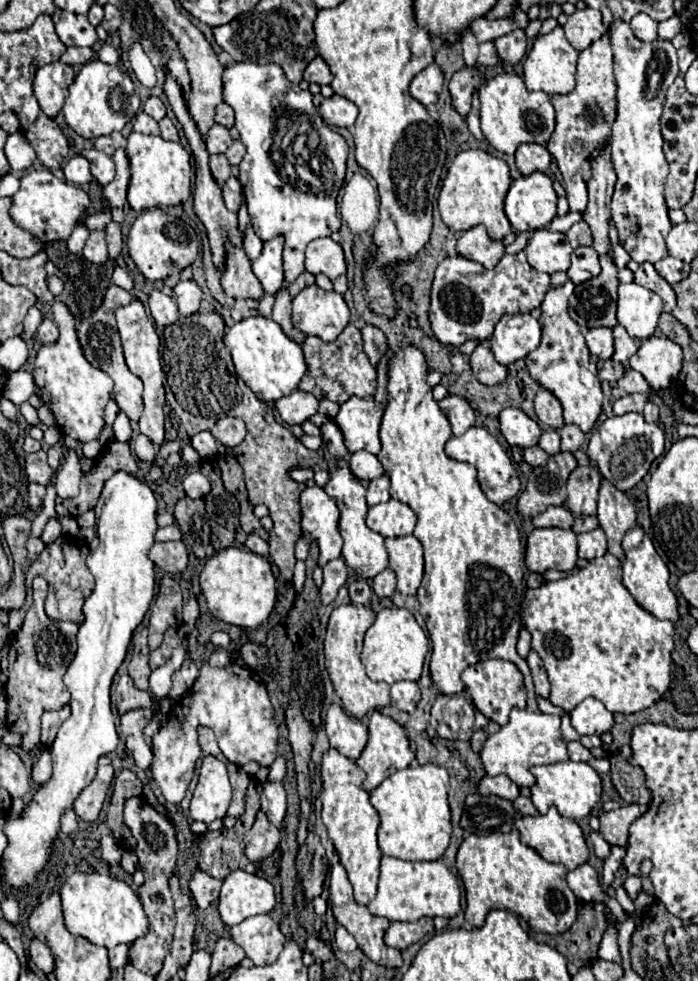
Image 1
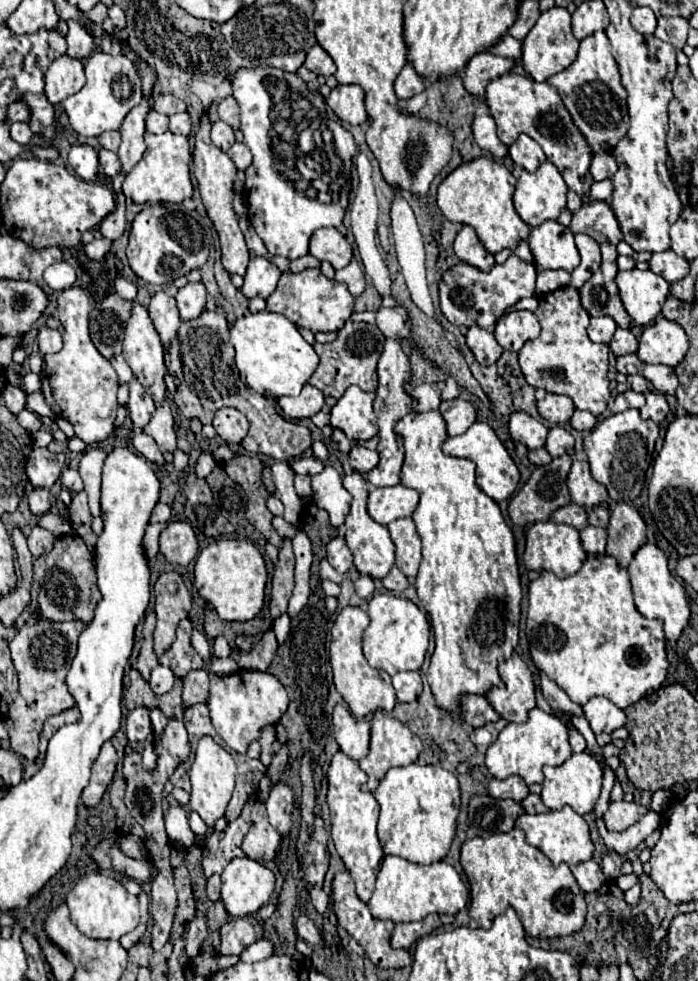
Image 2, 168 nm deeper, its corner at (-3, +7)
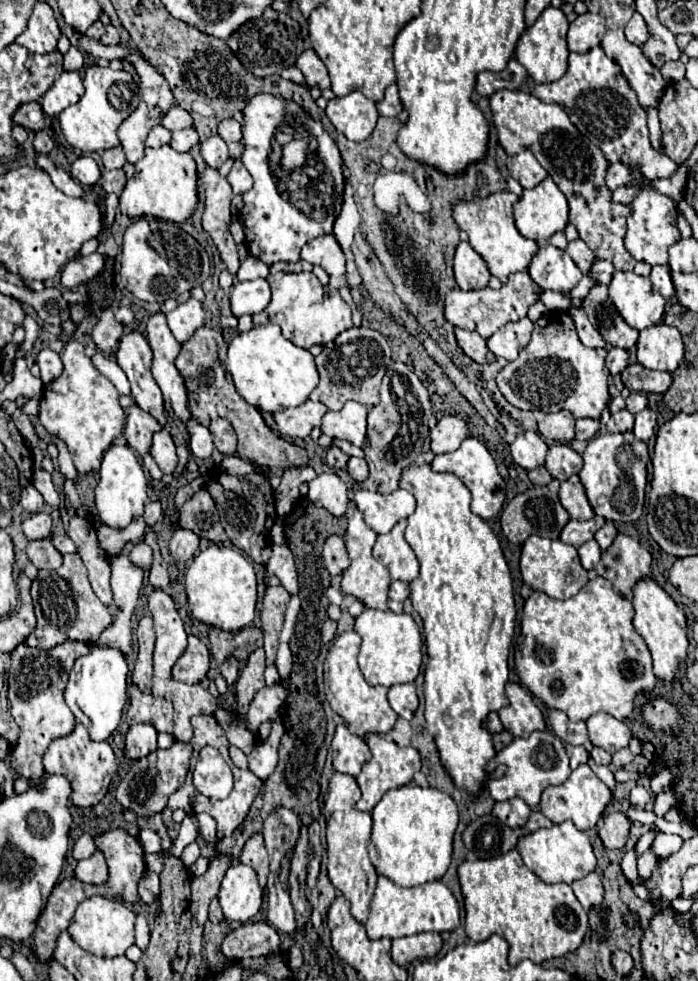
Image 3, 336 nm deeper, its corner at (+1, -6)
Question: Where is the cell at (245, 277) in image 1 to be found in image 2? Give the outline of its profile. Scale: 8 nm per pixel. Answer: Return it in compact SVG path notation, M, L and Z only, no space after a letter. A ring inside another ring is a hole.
M205 114L205 118L201 120L201 126L199 126L199 132L195 134L193 174L199 182L199 192L201 192L201 200L203 200L203 206L207 210L207 216L211 218L211 222L217 228L217 234L219 234L221 252L223 252L223 266L229 274L241 274L243 276L245 268L249 264L249 250L247 250L243 234L239 230L237 216L235 216L233 204L231 204L233 202L233 180L235 180L235 174L237 174L237 168L225 152L221 152L219 148L213 146L211 138L209 138L209 130L211 130L211 122L209 122L209 116Z

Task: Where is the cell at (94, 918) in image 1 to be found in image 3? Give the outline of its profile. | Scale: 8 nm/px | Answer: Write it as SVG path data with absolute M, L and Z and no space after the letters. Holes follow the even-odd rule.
M95 895L77 907L67 931L71 939L87 953L99 957L117 957L117 955L125 955L125 951L135 943L133 923L135 923L135 913L129 907L125 907L115 899Z

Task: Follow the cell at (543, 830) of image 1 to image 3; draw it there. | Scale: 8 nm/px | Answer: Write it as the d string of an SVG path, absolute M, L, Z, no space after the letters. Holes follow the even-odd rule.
M563 821L549 829L539 829L535 833L523 835L517 843L517 851L521 853L523 863L545 883L573 883L589 875L597 863L589 837L579 831L571 821Z

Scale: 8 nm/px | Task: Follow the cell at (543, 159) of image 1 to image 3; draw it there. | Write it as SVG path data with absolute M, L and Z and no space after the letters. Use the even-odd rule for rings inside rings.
M529 149L517 153L511 157L511 165L509 165L509 173L525 187L531 189L535 185L539 185L545 177L547 171L539 165L539 161L533 157L533 153Z

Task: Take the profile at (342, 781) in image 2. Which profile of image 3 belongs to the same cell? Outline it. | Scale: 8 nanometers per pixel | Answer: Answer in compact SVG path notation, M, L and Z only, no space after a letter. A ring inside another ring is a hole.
M333 773L329 779L329 793L323 807L327 819L327 871L331 883L351 901L351 913L359 923L367 921L369 903L373 897L377 873L367 855L367 845L371 839L371 815L355 809L355 803L361 799L359 785L355 777L345 773Z

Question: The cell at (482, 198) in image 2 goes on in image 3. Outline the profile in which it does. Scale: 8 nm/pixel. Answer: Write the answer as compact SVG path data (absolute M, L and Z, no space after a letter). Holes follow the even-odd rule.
M499 191L491 193L487 197L475 197L475 199L459 199L451 205L453 221L461 231L467 233L471 247L481 255L481 259L487 263L487 269L491 275L501 279L501 283L507 281L507 277L515 271L527 271L531 257L537 251L537 243L523 237L513 221L513 203L517 201L517 195L511 191Z

